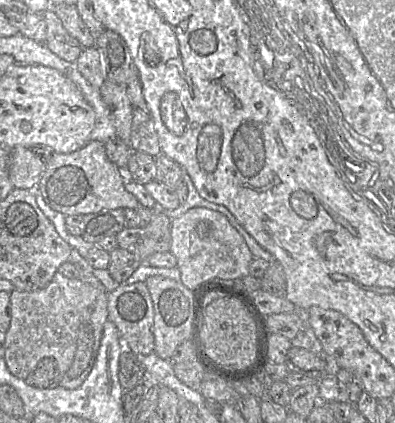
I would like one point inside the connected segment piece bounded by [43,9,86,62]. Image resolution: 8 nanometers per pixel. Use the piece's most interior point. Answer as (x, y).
(58, 40)

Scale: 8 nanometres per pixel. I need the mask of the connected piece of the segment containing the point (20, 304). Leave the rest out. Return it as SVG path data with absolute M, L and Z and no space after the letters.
M59 271L45 288L35 291L14 289L10 293L10 326L5 332L1 353L12 375L26 380L40 360L51 358L59 369L60 386L67 389L79 388L91 372L98 356L104 323L108 320L107 298L107 291L100 291L79 278L67 278Z

